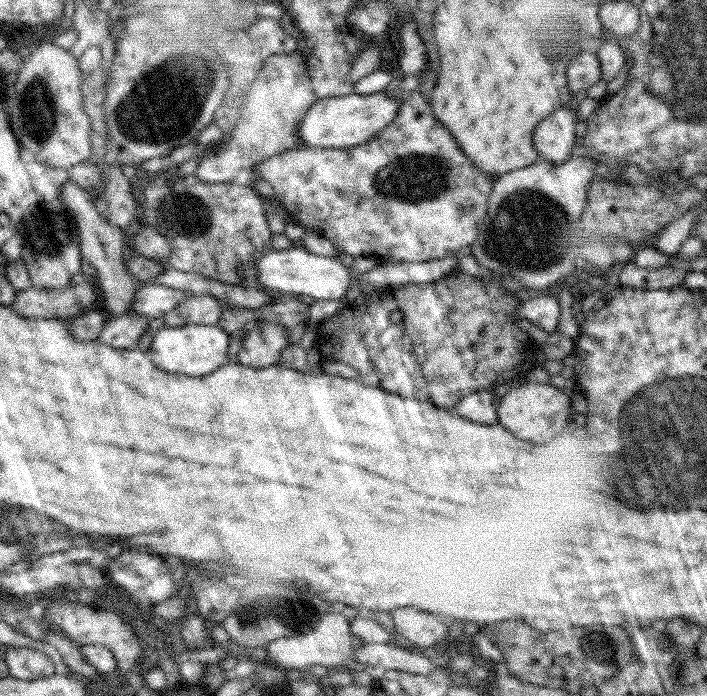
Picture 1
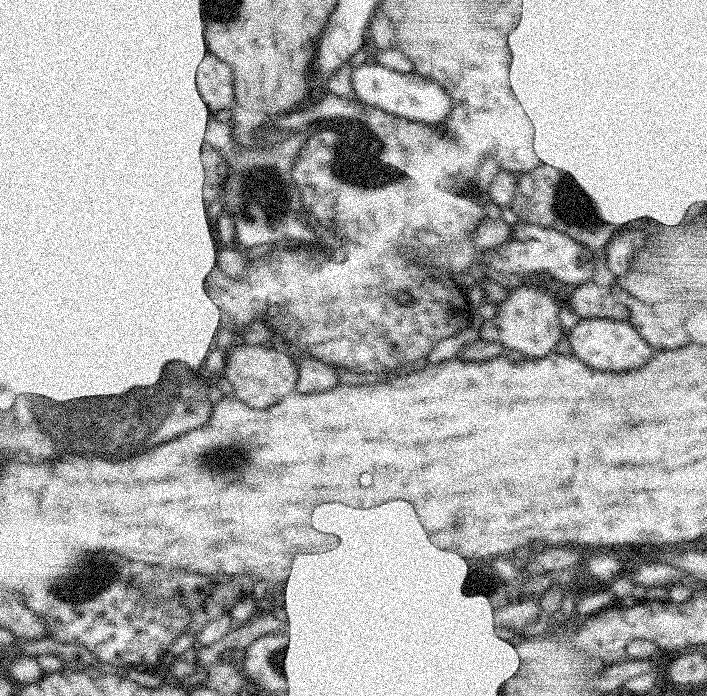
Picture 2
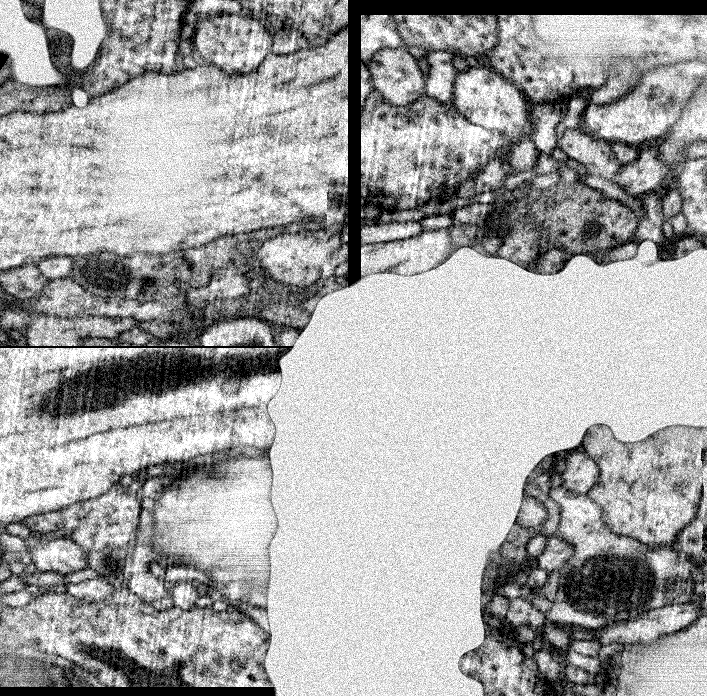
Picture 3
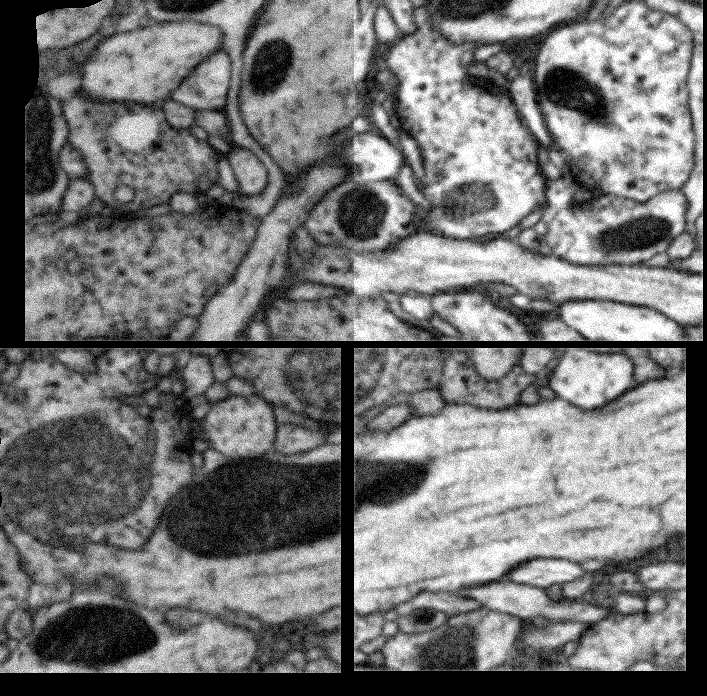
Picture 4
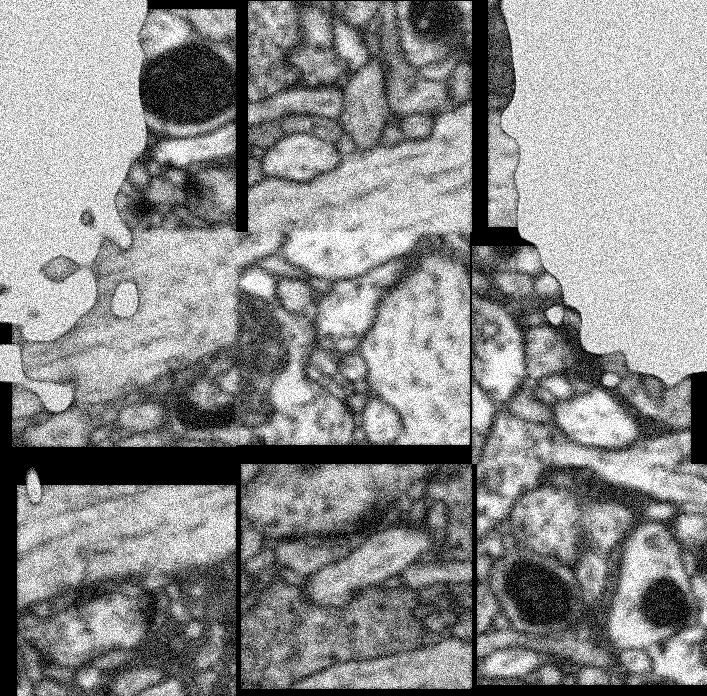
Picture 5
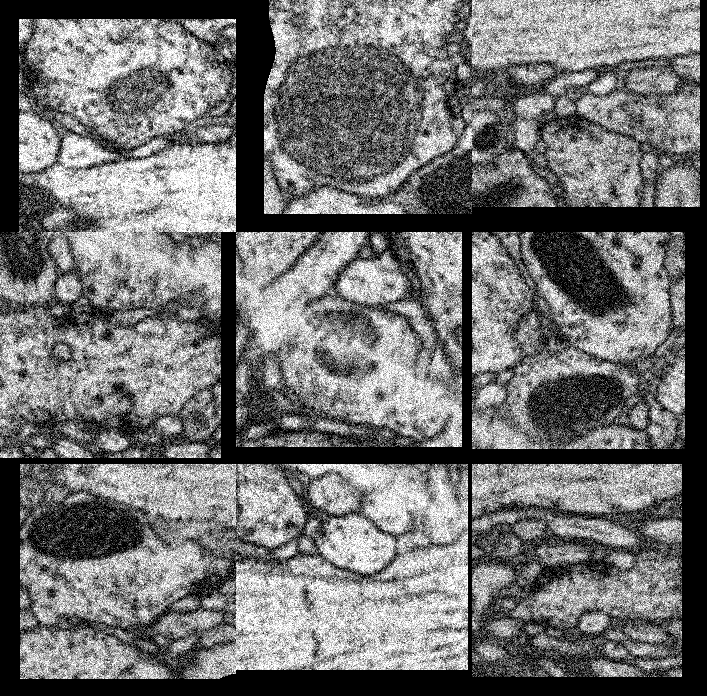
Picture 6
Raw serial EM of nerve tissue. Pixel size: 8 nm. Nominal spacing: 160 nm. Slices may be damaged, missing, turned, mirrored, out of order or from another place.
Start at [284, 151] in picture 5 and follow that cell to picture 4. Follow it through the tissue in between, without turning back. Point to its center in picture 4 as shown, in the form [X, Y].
[585, 377]

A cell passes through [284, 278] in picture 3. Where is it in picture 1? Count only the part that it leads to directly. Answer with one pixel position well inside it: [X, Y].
[421, 628]

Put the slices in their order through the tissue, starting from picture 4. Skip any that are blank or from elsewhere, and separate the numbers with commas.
4, 6, 2, 1, 5, 3

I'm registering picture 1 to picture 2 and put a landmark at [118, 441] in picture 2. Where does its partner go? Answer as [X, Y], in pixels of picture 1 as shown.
[630, 498]

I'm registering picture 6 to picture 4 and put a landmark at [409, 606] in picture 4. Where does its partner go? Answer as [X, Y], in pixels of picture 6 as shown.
[627, 62]

